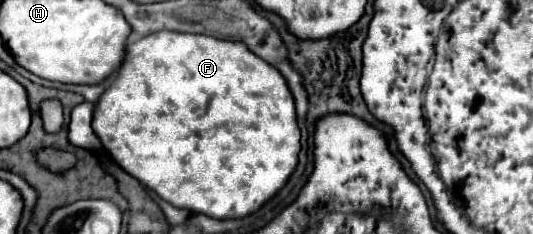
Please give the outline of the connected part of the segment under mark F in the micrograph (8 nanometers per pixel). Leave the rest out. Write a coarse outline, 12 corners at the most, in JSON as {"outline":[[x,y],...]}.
{"outline":[[159,30],[95,104],[177,208],[255,212],[297,166],[285,78]]}

